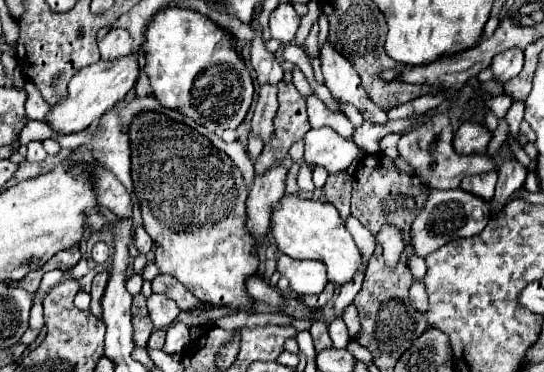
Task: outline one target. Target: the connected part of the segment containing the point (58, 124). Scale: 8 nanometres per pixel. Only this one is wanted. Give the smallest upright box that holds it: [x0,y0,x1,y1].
[48,49,144,133]

